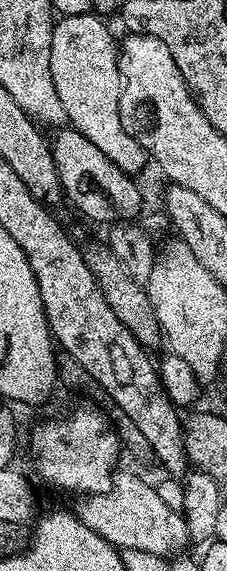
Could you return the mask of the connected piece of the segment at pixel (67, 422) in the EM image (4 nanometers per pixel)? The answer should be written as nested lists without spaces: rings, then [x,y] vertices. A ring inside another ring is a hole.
[[[81,407],[66,419],[49,419],[39,424],[29,443],[37,450],[38,473],[47,482],[65,491],[77,491],[88,479],[97,479],[105,474],[108,476],[117,463],[119,450],[117,432],[111,429],[106,412],[96,411],[93,407]]]

